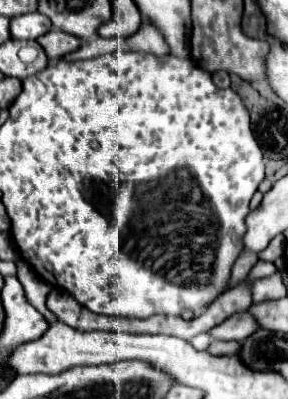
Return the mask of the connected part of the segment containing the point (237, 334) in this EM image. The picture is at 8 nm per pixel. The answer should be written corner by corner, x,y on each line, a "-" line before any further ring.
245,311
225,319
221,325
213,327
209,333
213,335
213,339
221,339
221,341
243,341
251,337
257,329
259,329
259,323
255,321
251,313

